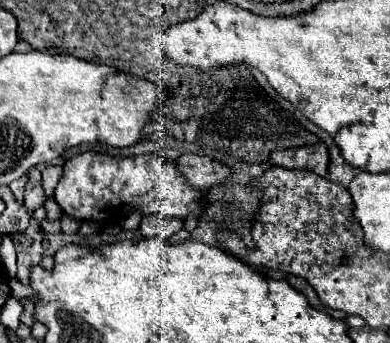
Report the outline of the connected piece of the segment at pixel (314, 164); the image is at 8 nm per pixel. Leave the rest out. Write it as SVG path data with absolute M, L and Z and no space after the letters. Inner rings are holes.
M319 142L313 146L303 146L295 150L283 150L273 154L271 158L275 164L283 168L299 168L299 170L311 170L319 176L327 176L329 168L329 148Z

